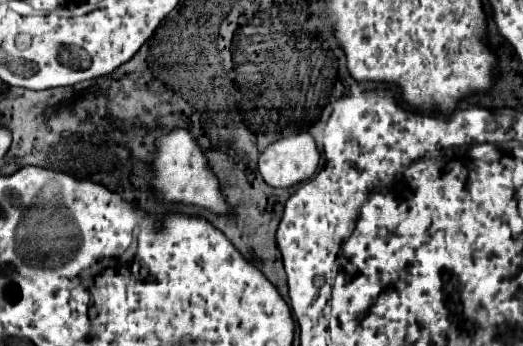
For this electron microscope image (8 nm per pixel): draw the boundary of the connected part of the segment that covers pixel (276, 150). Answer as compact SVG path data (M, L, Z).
M295 133L269 145L259 157L259 173L271 187L293 187L309 179L319 163L319 151L309 133Z

